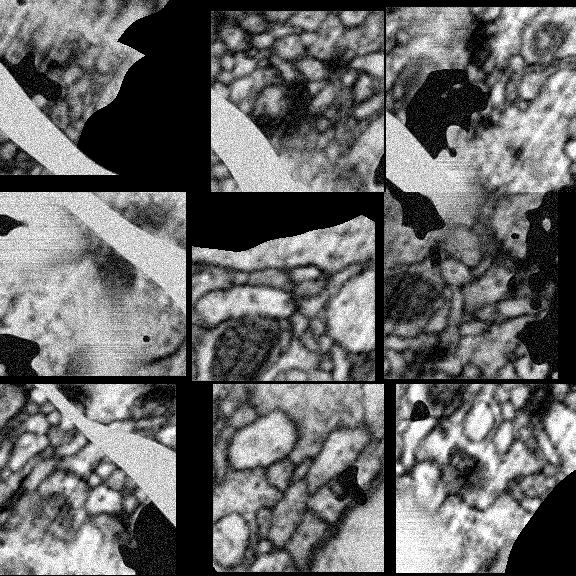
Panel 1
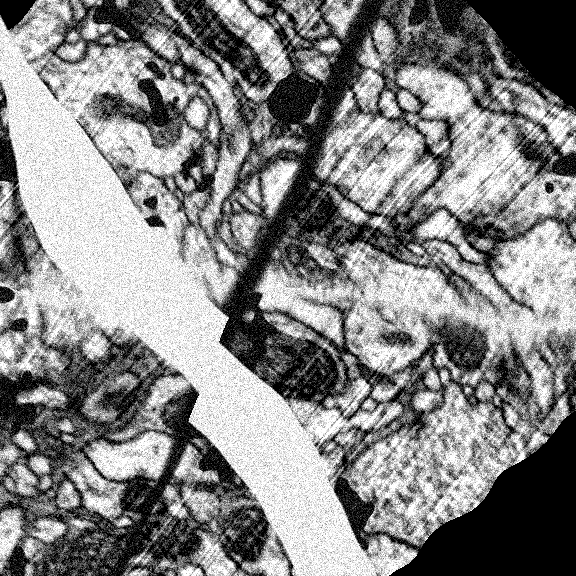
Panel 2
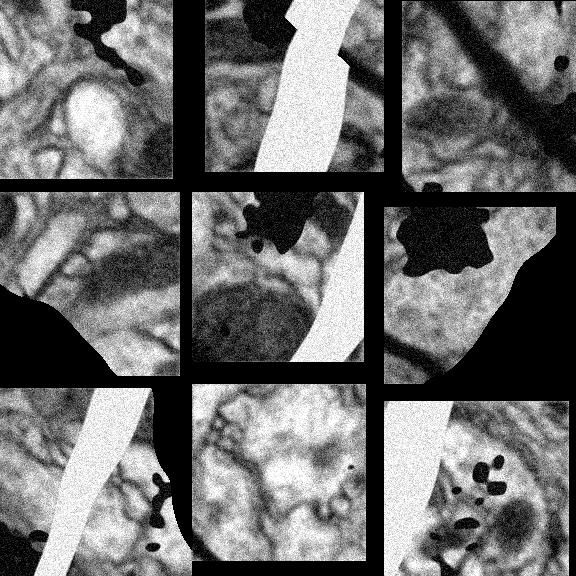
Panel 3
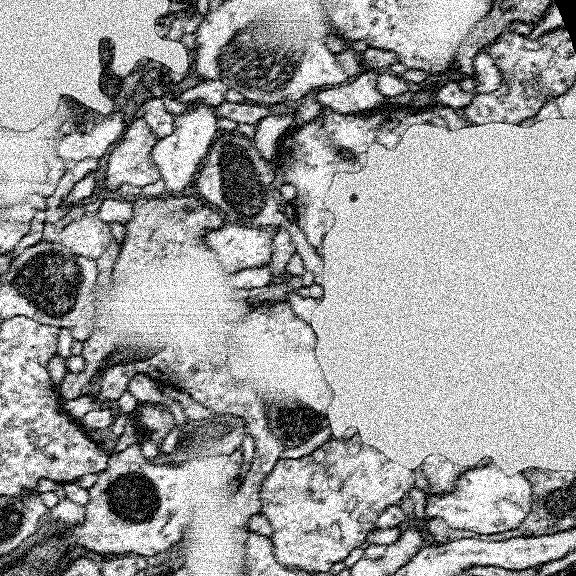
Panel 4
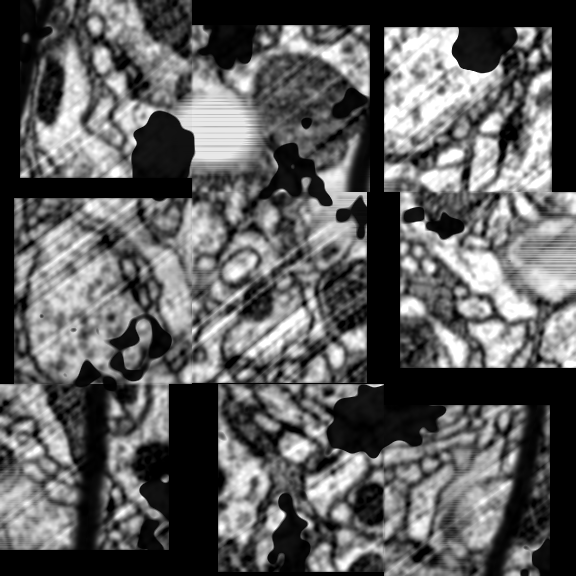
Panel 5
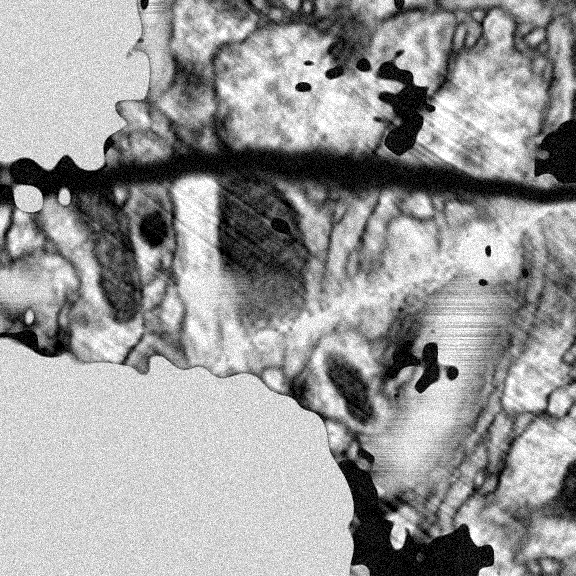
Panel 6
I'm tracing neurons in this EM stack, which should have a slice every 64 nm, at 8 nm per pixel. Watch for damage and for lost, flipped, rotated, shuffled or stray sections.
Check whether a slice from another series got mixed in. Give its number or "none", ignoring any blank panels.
1

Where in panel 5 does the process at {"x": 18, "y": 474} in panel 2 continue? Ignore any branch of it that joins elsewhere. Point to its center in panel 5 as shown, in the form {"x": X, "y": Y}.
{"x": 411, "y": 267}

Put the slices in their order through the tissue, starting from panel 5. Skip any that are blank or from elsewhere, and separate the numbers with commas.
5, 4, 2, 3, 6

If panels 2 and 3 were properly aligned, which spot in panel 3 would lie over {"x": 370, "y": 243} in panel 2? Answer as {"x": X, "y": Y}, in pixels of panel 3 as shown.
{"x": 466, "y": 427}

